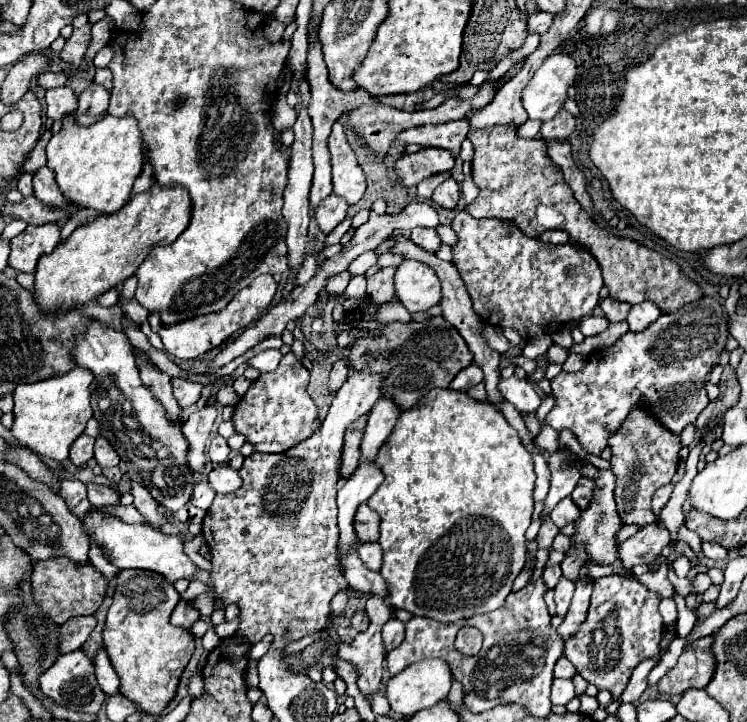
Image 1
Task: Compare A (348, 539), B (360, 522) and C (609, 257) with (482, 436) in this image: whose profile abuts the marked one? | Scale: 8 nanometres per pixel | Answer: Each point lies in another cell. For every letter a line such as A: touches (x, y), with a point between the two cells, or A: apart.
A: touches (381, 481)
B: touches (378, 519)
C: apart

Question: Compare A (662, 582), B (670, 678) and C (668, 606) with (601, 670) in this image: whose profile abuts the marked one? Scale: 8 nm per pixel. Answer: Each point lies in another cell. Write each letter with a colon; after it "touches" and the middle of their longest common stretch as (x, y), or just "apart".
A: touches (647, 587)
B: apart
C: touches (661, 614)

